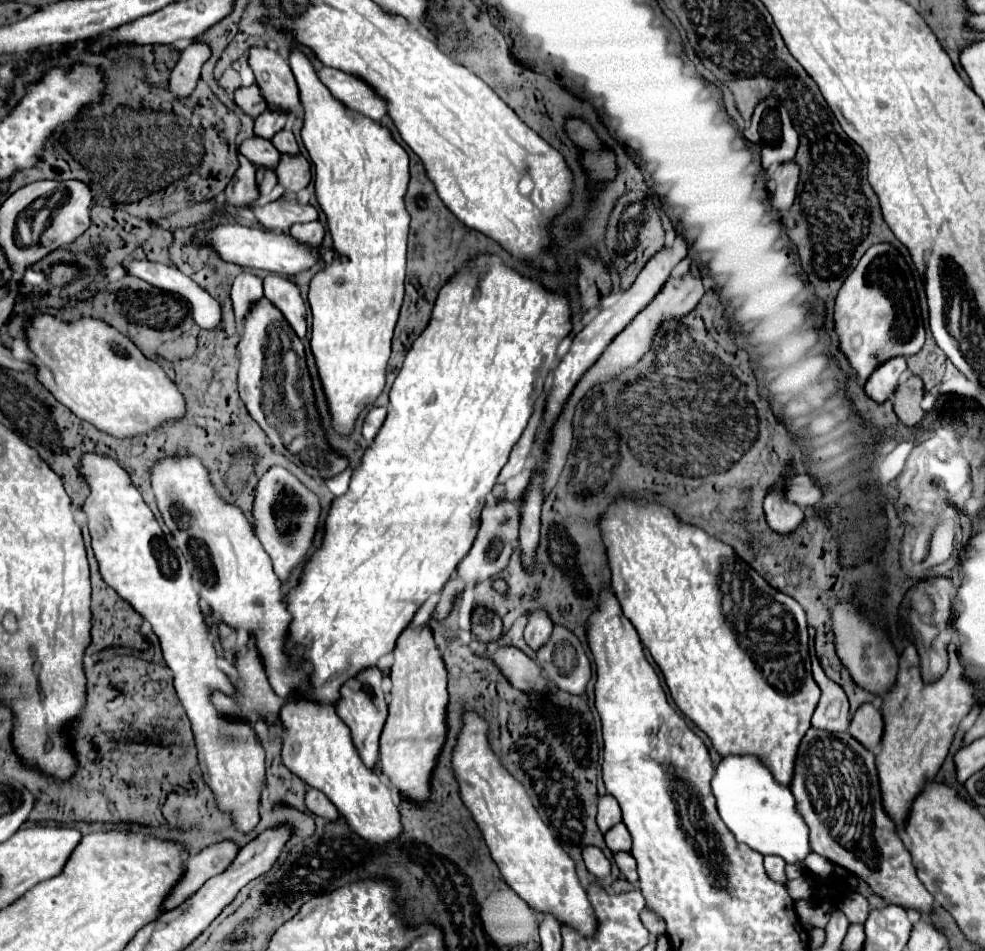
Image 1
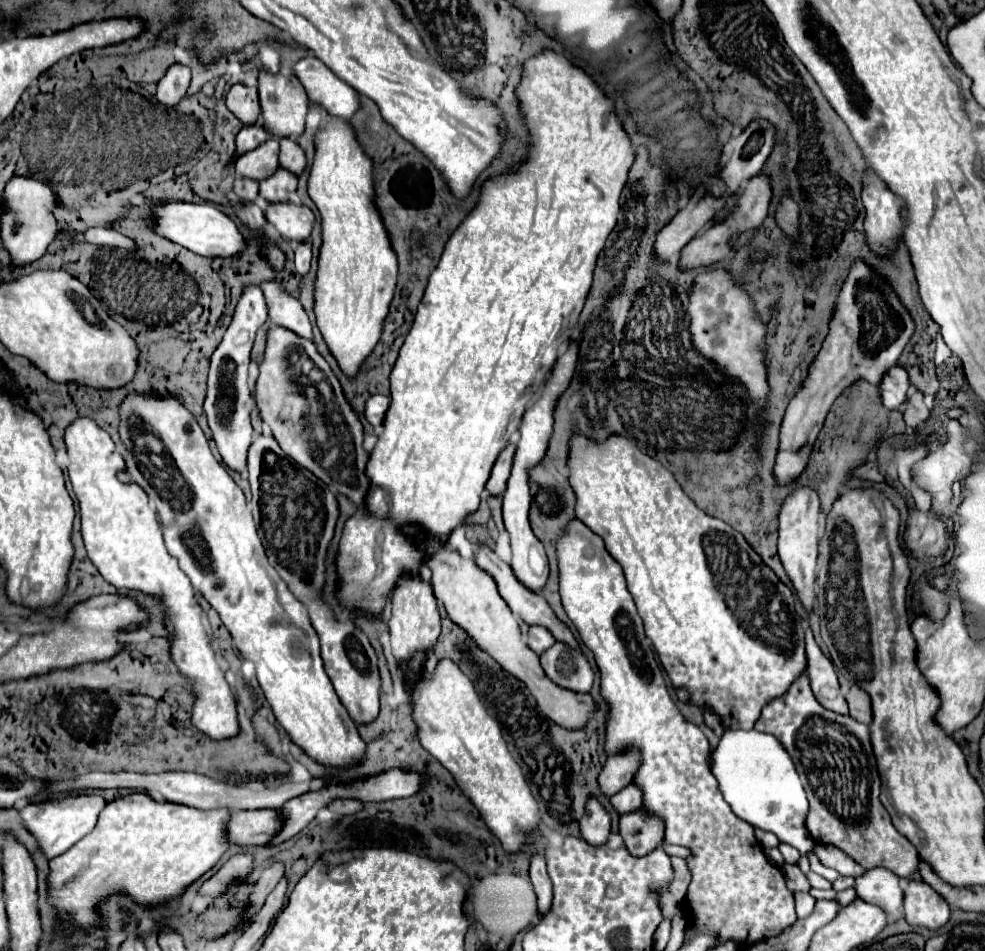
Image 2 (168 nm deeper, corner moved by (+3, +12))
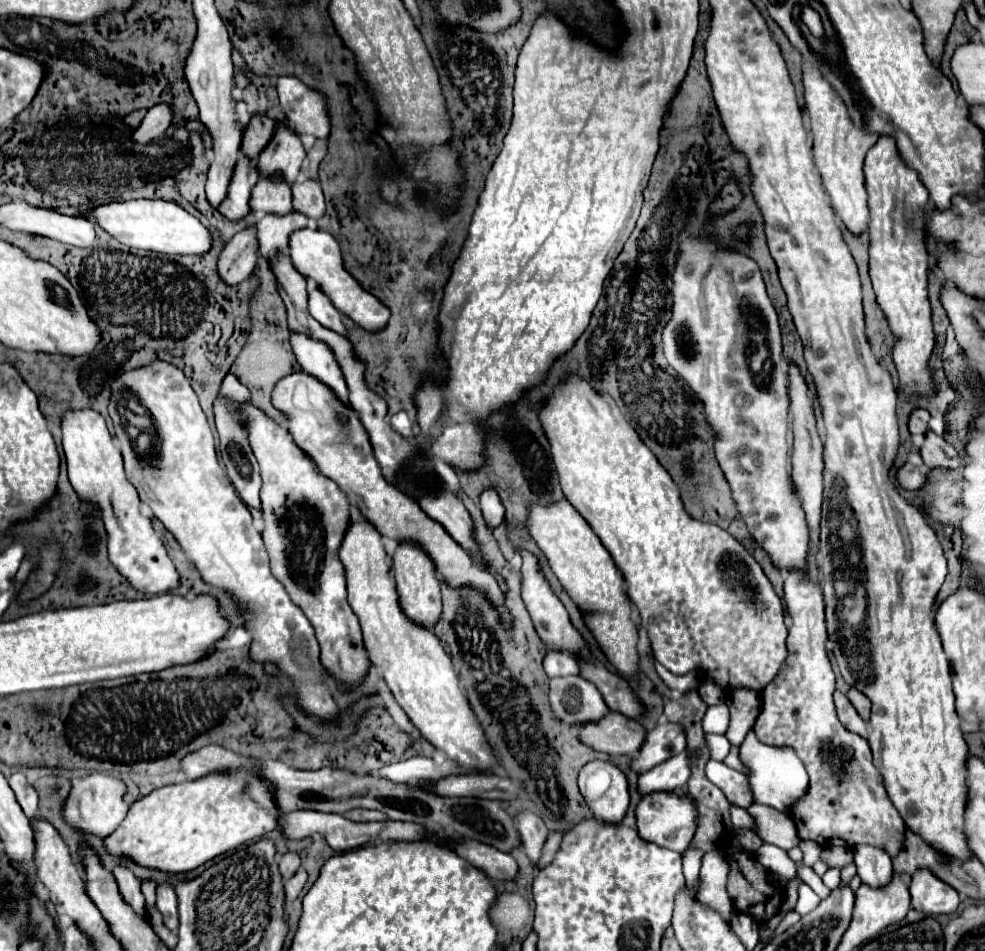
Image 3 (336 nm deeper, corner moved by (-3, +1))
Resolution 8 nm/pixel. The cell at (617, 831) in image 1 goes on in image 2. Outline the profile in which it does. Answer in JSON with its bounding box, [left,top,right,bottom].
[610,784,642,816]

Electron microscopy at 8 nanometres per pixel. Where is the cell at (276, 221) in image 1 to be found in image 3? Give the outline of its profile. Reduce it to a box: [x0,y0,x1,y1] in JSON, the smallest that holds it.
[290,229,390,331]

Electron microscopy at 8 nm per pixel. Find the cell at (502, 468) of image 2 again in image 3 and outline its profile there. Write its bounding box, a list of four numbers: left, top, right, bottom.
[480,489,504,529]

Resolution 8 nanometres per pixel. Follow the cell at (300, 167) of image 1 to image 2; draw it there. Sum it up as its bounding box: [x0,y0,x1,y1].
[260,166,298,202]

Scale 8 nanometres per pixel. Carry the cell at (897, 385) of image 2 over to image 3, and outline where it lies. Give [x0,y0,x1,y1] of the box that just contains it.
[910,409,930,437]

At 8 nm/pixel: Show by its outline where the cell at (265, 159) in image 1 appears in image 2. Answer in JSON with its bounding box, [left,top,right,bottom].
[236,138,278,180]

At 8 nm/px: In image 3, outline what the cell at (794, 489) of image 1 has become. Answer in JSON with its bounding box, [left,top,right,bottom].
[898,463,926,489]

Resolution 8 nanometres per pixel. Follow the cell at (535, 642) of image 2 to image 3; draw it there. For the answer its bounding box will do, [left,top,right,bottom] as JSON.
[544,653,580,677]

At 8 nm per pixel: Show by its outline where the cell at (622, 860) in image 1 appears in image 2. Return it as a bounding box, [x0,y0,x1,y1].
[618,810,664,858]

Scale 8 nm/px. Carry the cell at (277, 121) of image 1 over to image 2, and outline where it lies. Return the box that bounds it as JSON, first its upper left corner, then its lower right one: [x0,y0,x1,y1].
[236,124,272,154]

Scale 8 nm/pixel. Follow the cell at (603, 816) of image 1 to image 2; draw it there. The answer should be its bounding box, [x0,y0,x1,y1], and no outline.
[598,754,636,798]

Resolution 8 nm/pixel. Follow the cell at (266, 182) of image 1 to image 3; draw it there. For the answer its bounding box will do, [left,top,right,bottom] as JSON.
[218,229,258,285]

